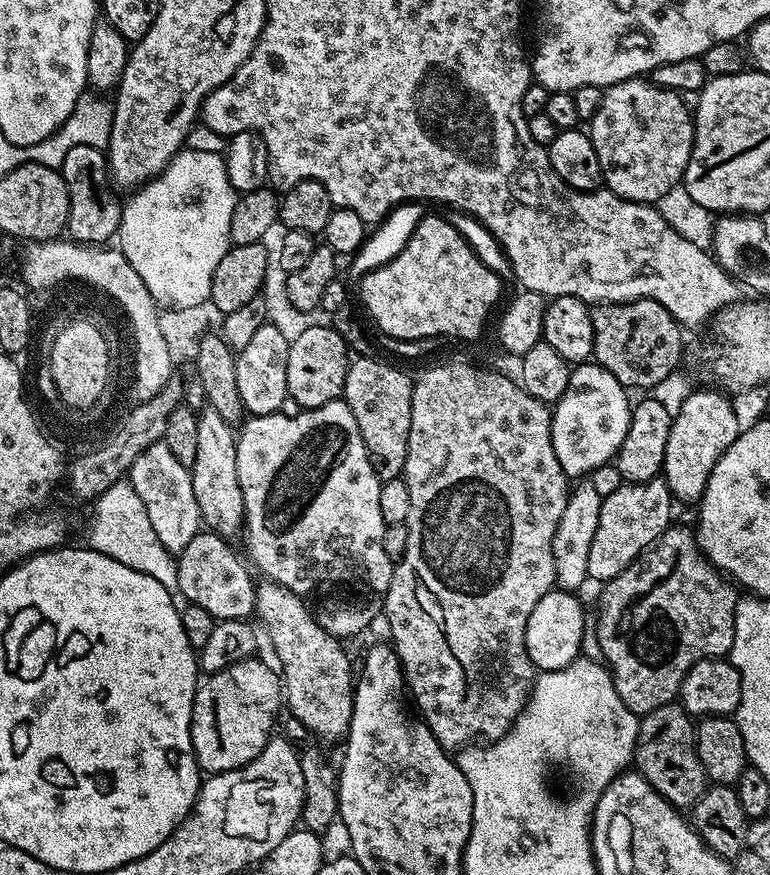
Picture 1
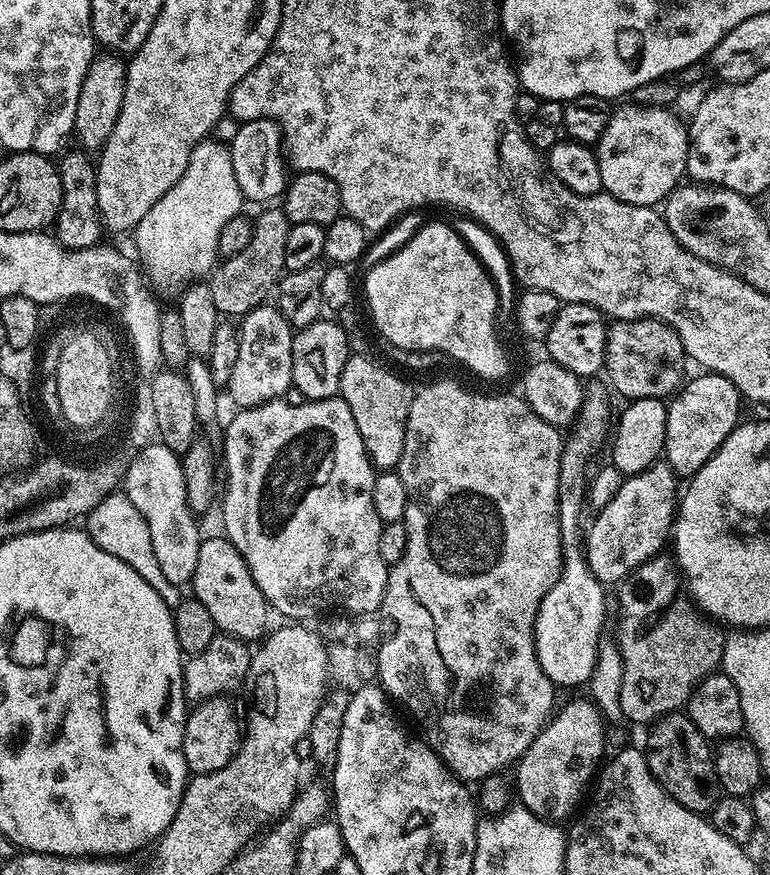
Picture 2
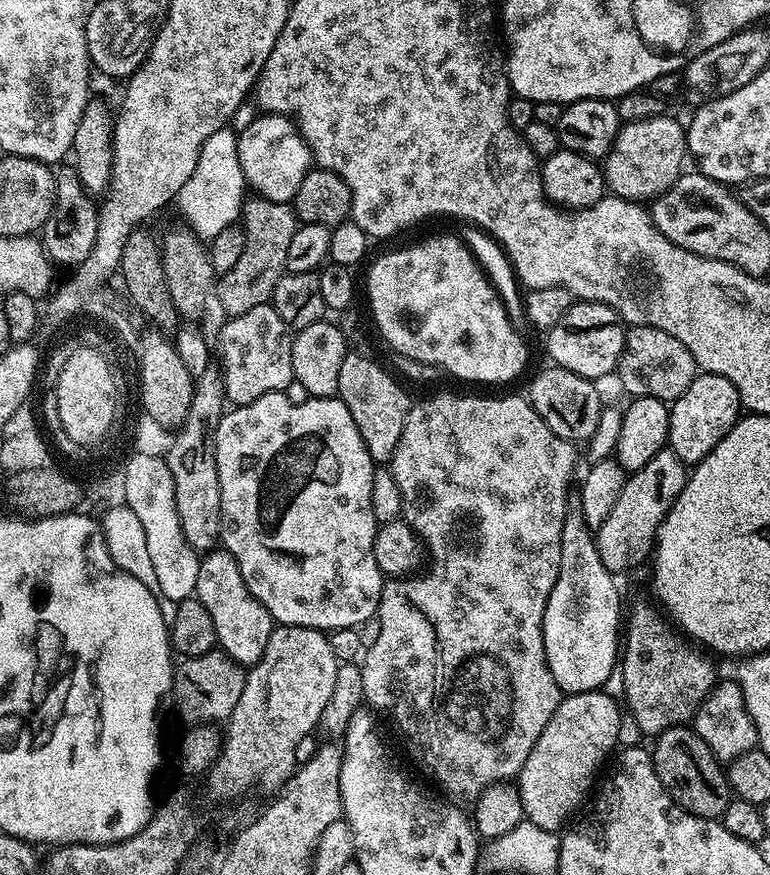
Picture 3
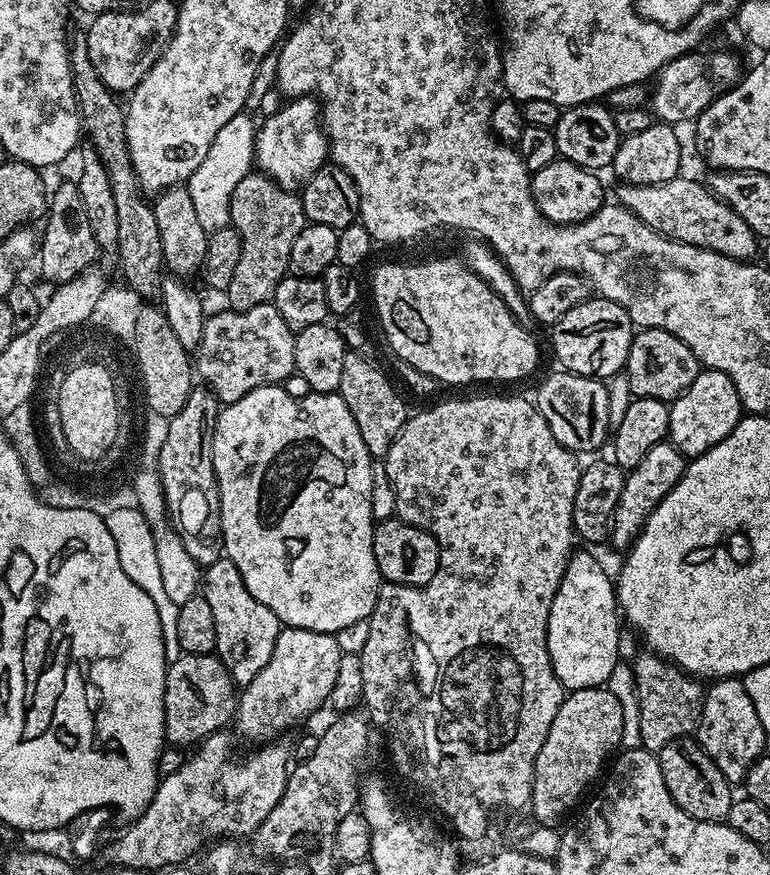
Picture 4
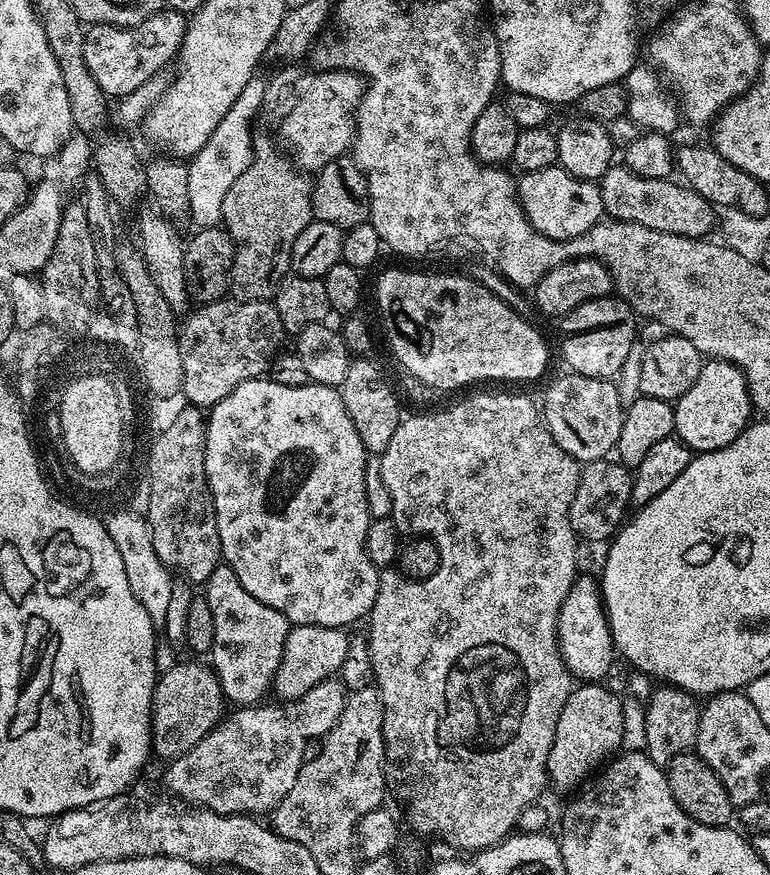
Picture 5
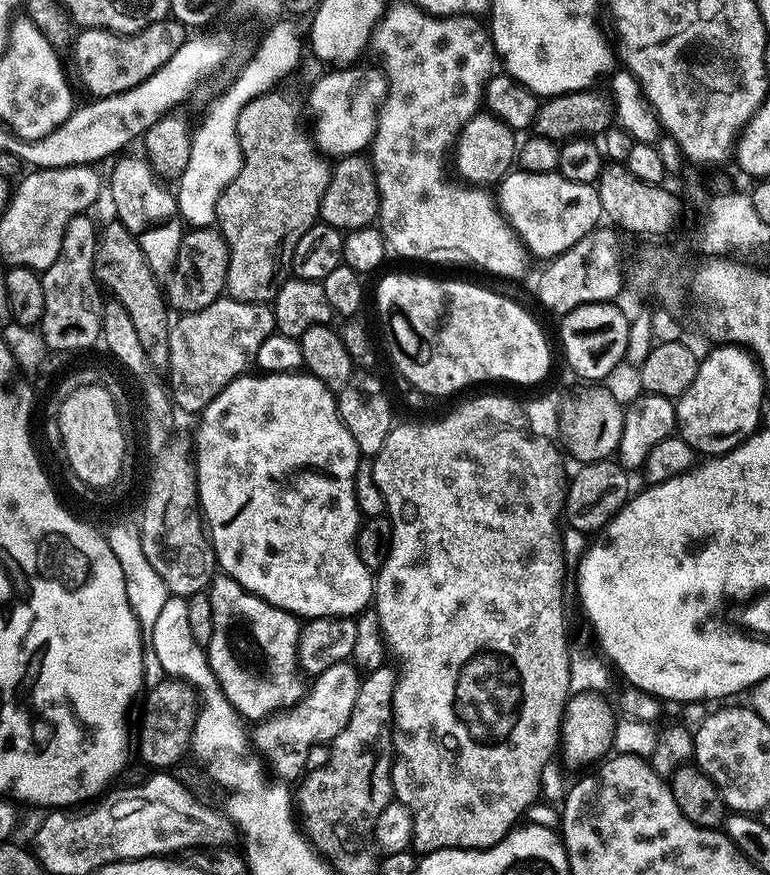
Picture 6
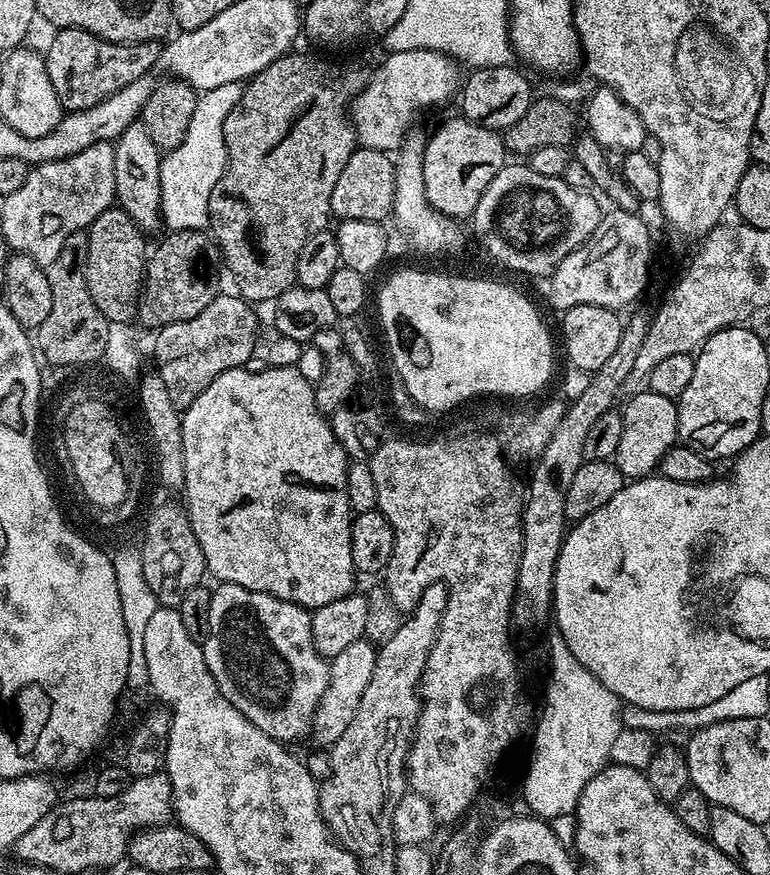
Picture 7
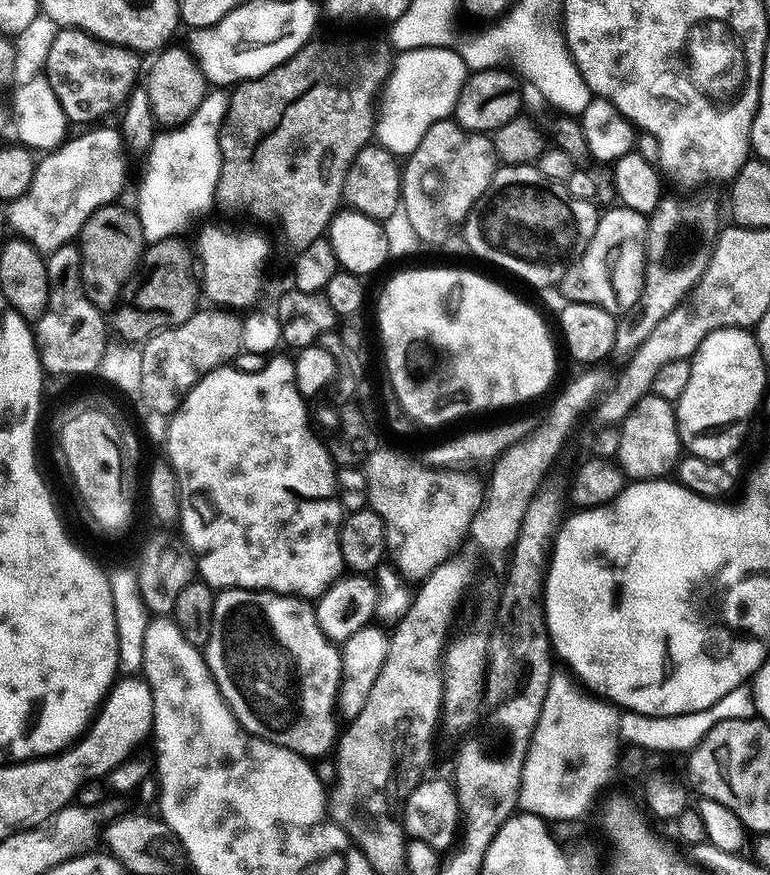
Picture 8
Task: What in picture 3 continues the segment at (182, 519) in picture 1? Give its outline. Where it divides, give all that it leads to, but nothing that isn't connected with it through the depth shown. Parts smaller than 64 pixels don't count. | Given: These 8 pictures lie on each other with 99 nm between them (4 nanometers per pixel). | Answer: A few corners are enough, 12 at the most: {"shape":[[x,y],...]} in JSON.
{"shape":[[136,453],[123,501],[146,530],[159,592],[196,590],[200,556],[185,538],[167,459]]}

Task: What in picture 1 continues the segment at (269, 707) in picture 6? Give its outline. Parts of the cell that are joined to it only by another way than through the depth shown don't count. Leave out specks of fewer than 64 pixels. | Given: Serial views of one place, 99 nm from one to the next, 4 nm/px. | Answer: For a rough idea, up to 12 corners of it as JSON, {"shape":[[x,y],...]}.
{"shape":[[201,530],[176,556],[179,595],[217,620],[256,611],[249,565]]}

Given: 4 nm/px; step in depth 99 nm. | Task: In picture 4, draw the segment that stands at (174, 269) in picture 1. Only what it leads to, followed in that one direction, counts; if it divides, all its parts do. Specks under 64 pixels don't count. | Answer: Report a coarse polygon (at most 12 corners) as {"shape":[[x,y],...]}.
{"shape":[[230,118],[186,181],[198,222],[229,227],[254,168],[257,125]]}

